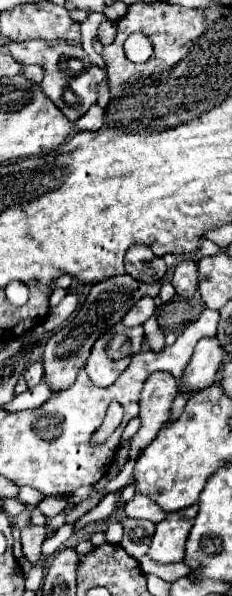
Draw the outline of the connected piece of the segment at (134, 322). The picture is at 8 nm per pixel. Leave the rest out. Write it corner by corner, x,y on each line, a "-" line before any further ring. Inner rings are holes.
143,296
123,318
123,324
127,328
133,328
133,326
139,326
143,322
147,322
151,316
155,314
155,304
153,304
153,298
151,296

